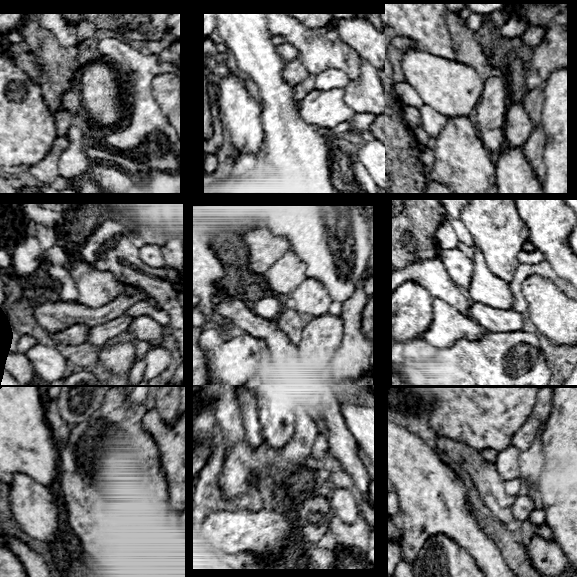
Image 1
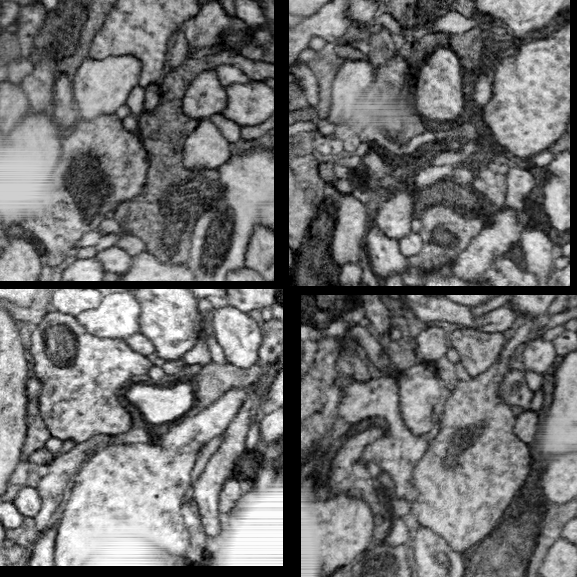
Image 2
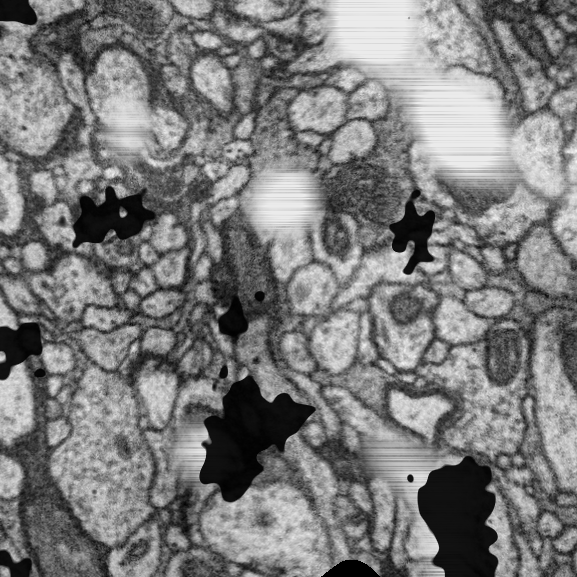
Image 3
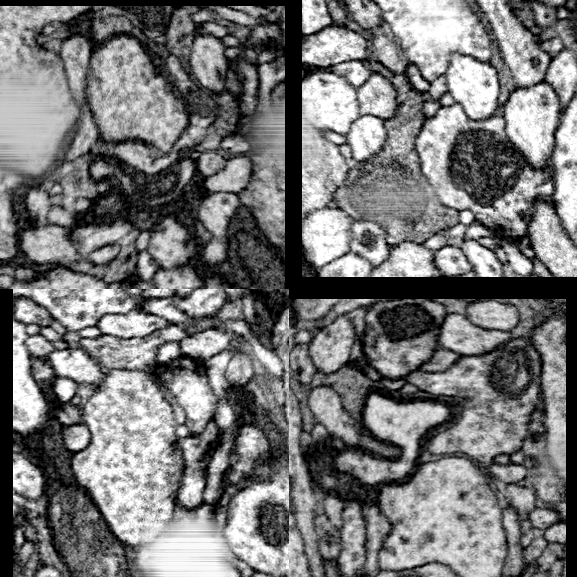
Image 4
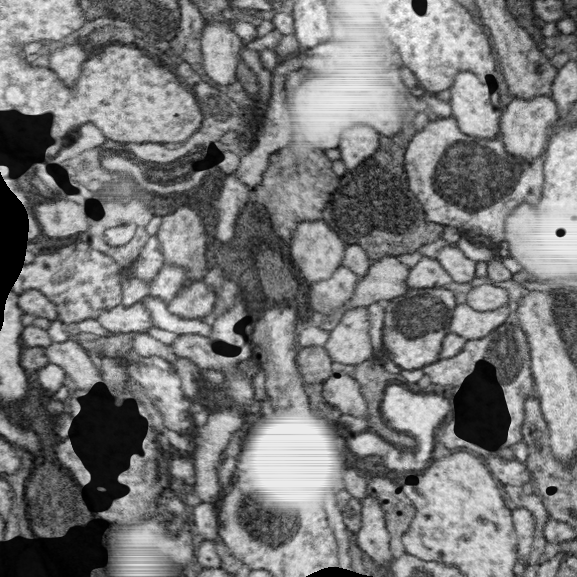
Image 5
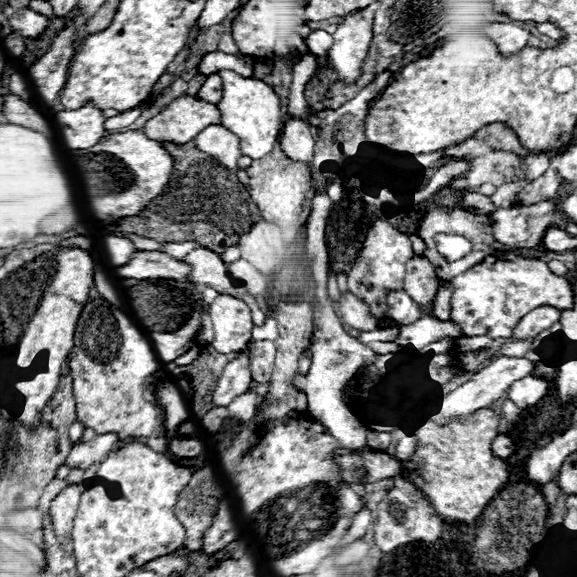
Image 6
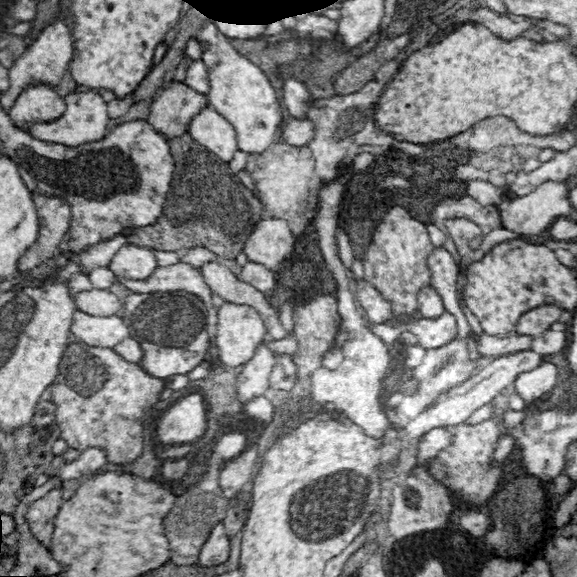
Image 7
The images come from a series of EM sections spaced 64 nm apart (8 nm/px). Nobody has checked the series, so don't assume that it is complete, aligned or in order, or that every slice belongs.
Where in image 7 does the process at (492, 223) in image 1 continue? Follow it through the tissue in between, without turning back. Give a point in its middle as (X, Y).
(113, 185)

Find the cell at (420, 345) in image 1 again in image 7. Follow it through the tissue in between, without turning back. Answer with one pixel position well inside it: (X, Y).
(128, 349)

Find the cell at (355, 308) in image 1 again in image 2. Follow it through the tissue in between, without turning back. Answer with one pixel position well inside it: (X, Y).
(199, 354)

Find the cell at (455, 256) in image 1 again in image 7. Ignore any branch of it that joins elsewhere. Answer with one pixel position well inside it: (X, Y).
(181, 277)

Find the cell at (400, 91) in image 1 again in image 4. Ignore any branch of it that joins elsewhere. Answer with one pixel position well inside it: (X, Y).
(439, 88)

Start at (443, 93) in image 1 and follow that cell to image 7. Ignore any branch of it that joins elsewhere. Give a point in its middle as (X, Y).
(84, 119)

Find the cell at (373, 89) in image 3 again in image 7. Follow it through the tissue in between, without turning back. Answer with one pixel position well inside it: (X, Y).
(170, 113)

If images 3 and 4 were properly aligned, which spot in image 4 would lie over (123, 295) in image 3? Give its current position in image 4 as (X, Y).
(142, 299)

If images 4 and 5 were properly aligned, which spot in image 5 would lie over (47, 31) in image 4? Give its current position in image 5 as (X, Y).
(36, 50)

